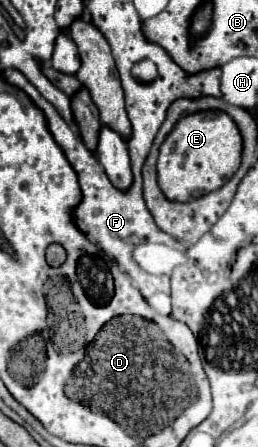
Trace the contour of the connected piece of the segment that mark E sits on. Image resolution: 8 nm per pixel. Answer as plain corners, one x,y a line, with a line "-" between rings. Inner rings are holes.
198,111
180,117
160,147
158,183
168,199
196,199
206,191
216,191
240,167
242,135
234,119
224,111

